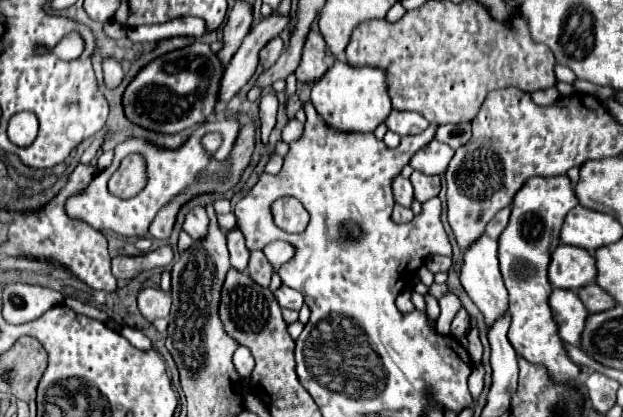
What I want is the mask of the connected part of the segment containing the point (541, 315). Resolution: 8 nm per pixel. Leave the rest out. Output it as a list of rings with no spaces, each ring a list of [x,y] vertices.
[[[550,176],[550,178],[530,178],[516,194],[512,202],[512,214],[506,230],[500,234],[500,272],[504,276],[504,284],[510,294],[510,314],[512,326],[508,330],[508,340],[516,348],[520,356],[524,356],[532,364],[542,364],[548,368],[554,380],[570,382],[580,388],[578,382],[578,366],[568,358],[564,350],[564,342],[558,336],[558,326],[550,314],[548,296],[552,292],[552,284],[548,282],[548,262],[550,262],[550,238],[554,230],[554,218],[564,218],[574,206],[578,198],[574,194],[572,182],[568,176]]]

